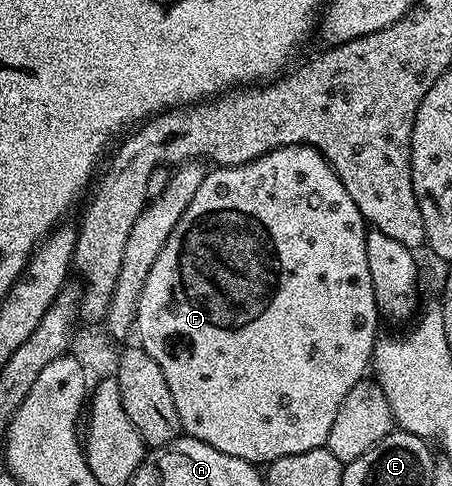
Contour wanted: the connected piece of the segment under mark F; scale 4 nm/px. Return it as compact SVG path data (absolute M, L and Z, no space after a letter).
M305 144L283 146L246 164L230 168L214 167L212 170L206 171L203 186L199 186L195 198L191 198L191 206L187 206L187 210L183 210L183 218L179 218L175 230L171 230L171 238L167 238L167 242L163 242L163 250L159 250L159 258L155 258L155 266L151 266L151 274L147 274L147 282L143 286L143 294L139 298L135 321L135 336L141 339L138 340L140 347L145 348L147 354L151 354L151 358L155 358L155 362L159 362L159 370L163 370L163 378L167 378L167 386L171 386L171 398L175 398L175 410L179 410L179 422L184 435L194 436L199 442L207 442L207 446L215 446L215 450L223 450L223 454L231 454L231 458L243 458L258 466L268 466L274 460L287 458L287 454L303 454L307 450L315 450L328 445L331 426L335 426L335 414L339 414L339 406L343 406L343 398L347 398L351 386L366 379L371 368L373 348L379 339L379 331L377 332L379 309L375 302L375 290L371 286L371 270L367 270L366 231L366 222L359 214L359 206L355 206L355 202L351 202L351 194L347 194L347 186L343 186L340 178L333 173L333 167L325 161L323 154L319 154L314 148L309 148Z

